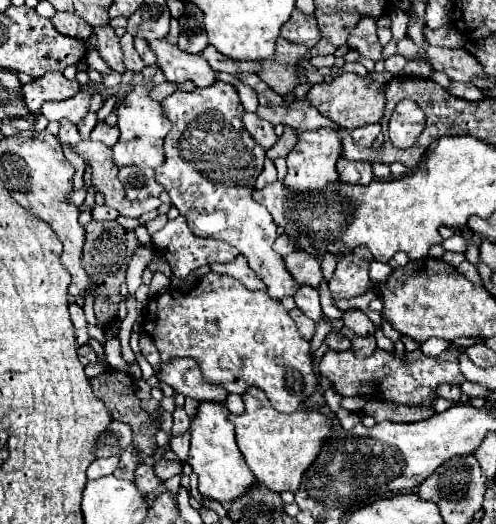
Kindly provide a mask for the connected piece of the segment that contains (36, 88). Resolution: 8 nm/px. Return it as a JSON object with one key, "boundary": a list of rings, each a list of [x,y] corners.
{"boundary":[[[48,72],[46,76],[34,80],[32,84],[22,86],[24,104],[30,112],[38,112],[44,102],[50,100],[68,100],[80,90],[80,84],[76,80],[64,78],[60,72]]]}

